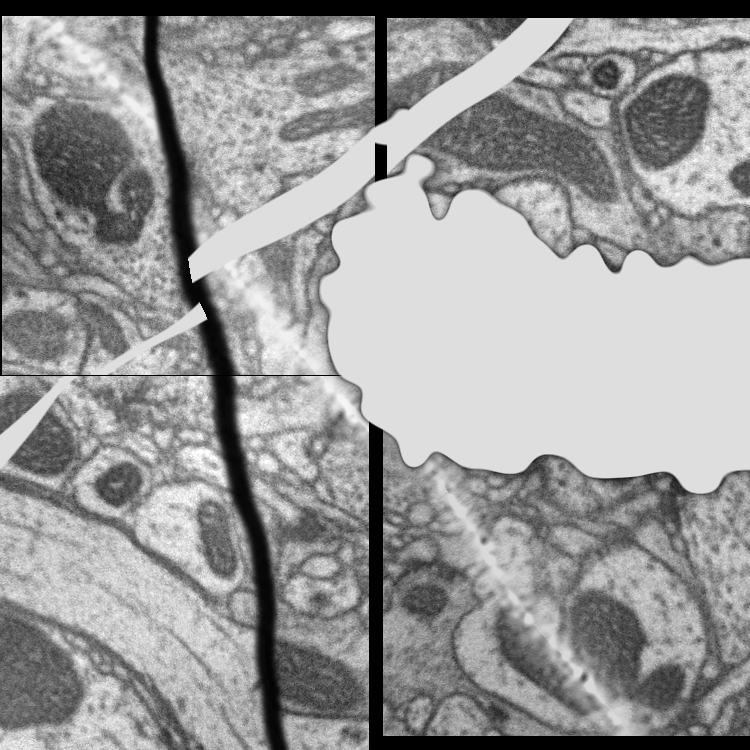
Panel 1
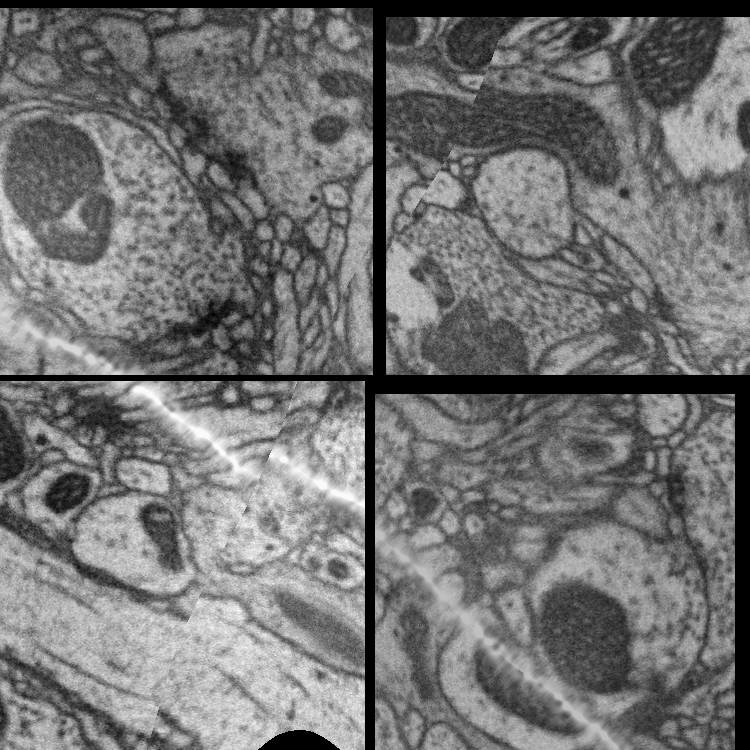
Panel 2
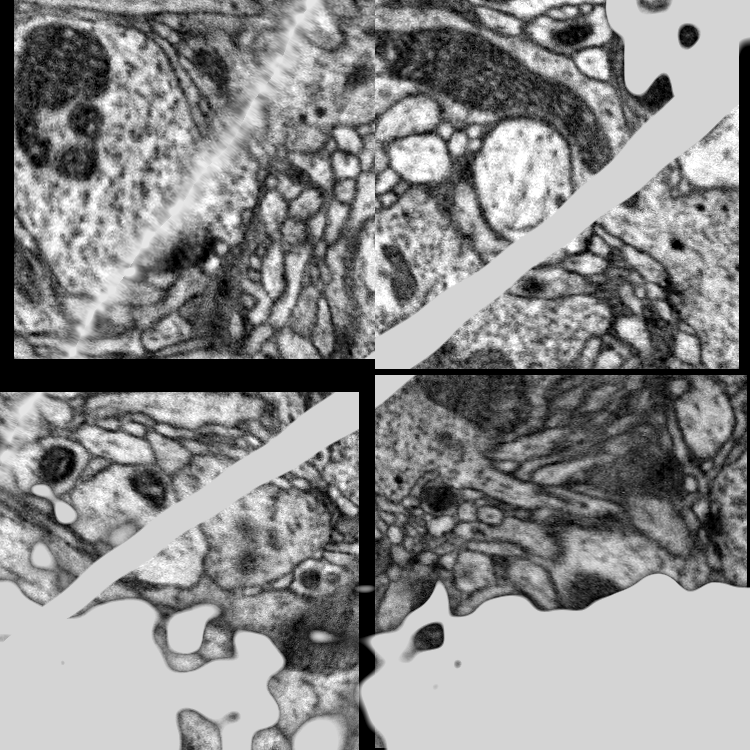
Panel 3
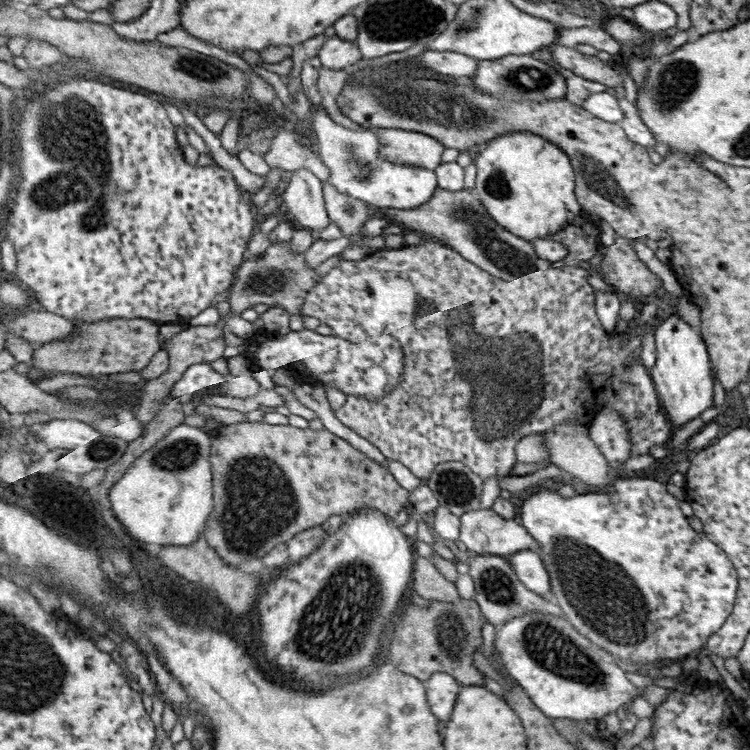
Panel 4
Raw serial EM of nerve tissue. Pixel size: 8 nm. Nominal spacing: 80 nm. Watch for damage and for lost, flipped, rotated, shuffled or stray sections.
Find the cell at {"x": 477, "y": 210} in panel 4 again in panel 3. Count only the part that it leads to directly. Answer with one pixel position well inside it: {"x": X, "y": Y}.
{"x": 551, "y": 283}

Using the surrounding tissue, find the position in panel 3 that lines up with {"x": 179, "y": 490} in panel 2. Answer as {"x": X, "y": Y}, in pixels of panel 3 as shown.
{"x": 170, "y": 465}

